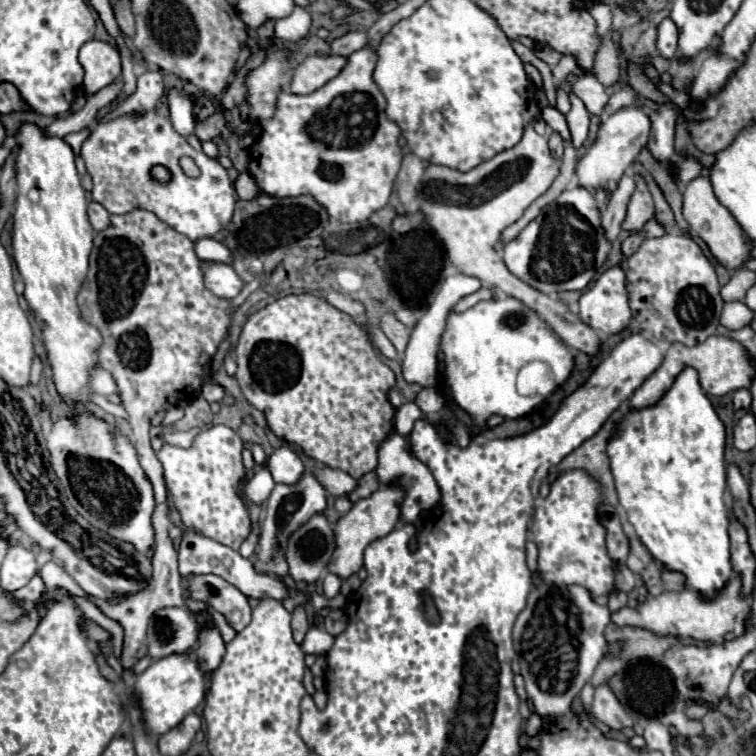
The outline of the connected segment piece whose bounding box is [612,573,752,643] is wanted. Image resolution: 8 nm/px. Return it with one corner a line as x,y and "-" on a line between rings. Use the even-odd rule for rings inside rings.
734,573
728,585
712,601
706,601
694,589
684,587
680,591
666,591
658,597
650,597
646,603
638,605
636,609
622,607
616,613
612,613
612,621
616,625
636,625
656,635
670,633
678,637
694,637
694,639
712,641
712,643
724,643
744,635
750,617
752,617
752,605
750,605
750,597
742,595
740,573

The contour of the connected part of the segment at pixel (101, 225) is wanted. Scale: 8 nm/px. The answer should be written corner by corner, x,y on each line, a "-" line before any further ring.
94,201
88,205
88,217
90,217
94,231
102,231
110,225
110,215
106,213
106,209
102,209
102,205
98,205

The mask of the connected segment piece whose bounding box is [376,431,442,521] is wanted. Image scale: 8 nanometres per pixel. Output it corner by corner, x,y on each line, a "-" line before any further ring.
390,433
384,443
380,445
380,451
378,451
378,467
376,467
376,473
378,473
378,479
382,485
388,485
388,483
400,483
406,491
404,495
404,501
402,501
402,507
400,507
400,513
402,513
402,519
404,521
416,521
416,517
426,511
426,509
432,509
438,501
440,501
440,487
434,479
434,475
430,473
428,467
424,467
424,463
420,459
414,457
412,453
412,447
408,443
408,439
400,433

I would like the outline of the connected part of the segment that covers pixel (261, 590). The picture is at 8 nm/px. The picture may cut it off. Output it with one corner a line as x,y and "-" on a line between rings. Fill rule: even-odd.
184,531
182,533
182,543
178,549
178,569
180,569
180,577
182,577
182,597
188,599
190,597
190,587
188,587
188,579
194,575
220,575
222,579
226,579
228,583
232,583
234,587
238,587
246,597
254,597
254,599
284,599
288,597
286,585
282,585
280,581
272,579
270,575
258,573
252,565
250,559
244,559
236,549
230,549
214,539
202,537
198,533
192,531

